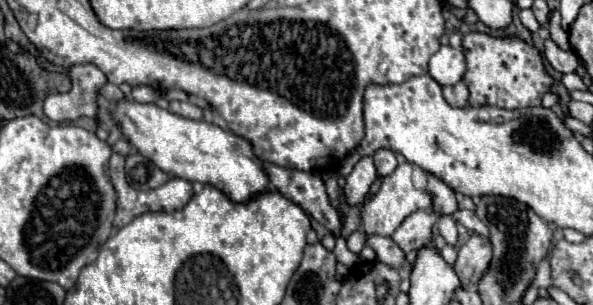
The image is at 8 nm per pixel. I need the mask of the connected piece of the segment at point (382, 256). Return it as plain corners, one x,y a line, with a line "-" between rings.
368,236
368,246
374,248
376,256
380,262
394,266
394,268
406,268
412,270
412,266
406,262
406,254
400,250
400,246
392,238
382,238
382,236

